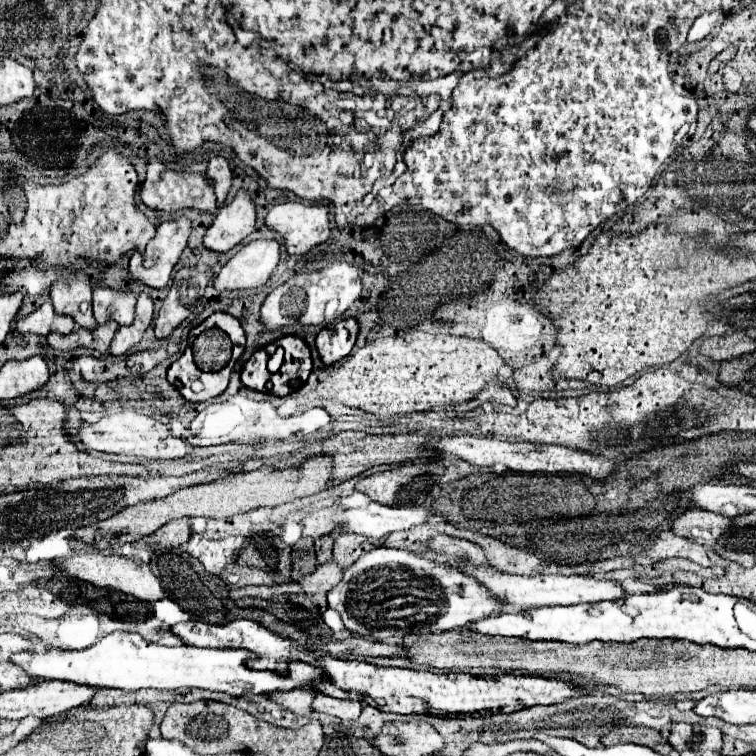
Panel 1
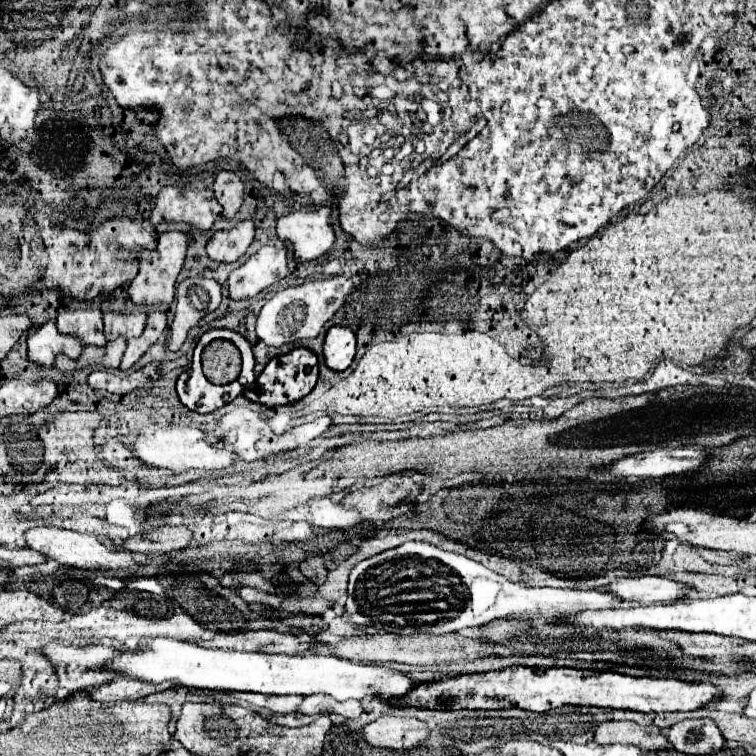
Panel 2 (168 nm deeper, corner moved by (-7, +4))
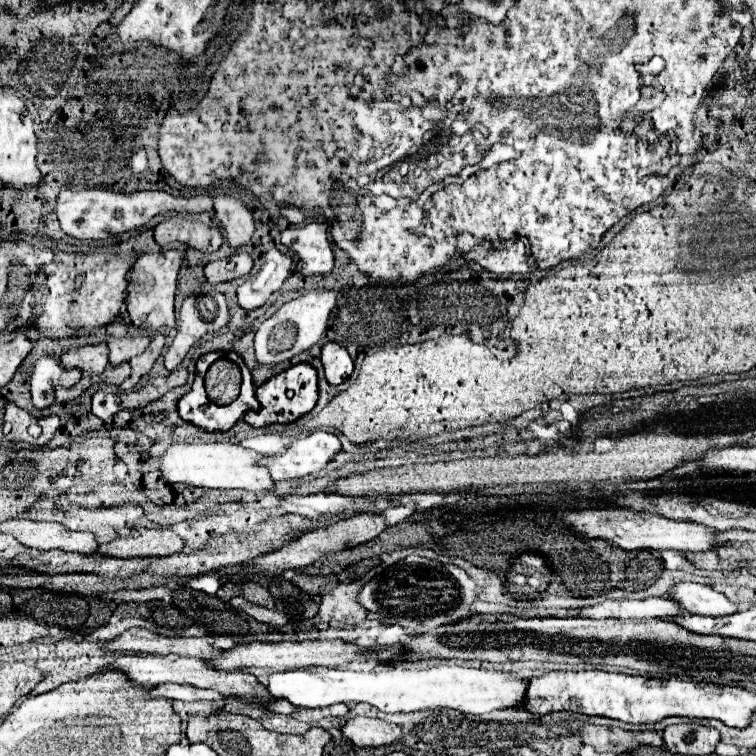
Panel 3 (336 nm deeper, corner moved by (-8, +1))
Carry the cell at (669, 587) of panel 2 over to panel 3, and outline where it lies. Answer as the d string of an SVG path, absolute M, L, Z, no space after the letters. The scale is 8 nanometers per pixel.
M682 582L672 588L668 598L676 600L690 614L728 616L728 614L738 612L738 604L730 602L722 592L714 590L712 586Z

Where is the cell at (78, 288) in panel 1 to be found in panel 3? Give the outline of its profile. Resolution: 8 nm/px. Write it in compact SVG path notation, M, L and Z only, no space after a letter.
M98 344L98 346L82 346L82 348L72 348L62 356L62 368L78 368L82 372L90 374L102 374L108 364L108 346Z

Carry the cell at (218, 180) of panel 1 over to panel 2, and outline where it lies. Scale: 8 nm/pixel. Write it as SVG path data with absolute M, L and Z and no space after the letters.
M219 171L213 183L213 191L223 207L223 215L231 219L243 201L243 181L233 171Z

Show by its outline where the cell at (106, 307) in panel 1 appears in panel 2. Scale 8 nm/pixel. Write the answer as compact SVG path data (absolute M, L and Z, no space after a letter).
M103 311L103 323L105 323L105 337L107 341L117 339L119 335L123 337L139 337L143 327L145 327L145 311L137 313L113 313L113 311Z

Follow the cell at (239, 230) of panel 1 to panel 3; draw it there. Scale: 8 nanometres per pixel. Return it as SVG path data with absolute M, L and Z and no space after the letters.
M242 252L224 260L208 262L204 268L204 274L208 284L220 284L220 282L230 282L236 278L248 276L250 270L252 270L252 256Z

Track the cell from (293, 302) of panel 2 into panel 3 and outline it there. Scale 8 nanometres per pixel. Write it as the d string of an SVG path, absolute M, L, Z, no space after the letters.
M334 290L308 292L296 300L286 302L272 318L264 320L262 326L258 328L258 332L254 334L254 352L256 352L258 364L274 366L274 364L294 358L296 354L312 348L314 344L318 344L318 340L322 338L322 334L326 330L328 316L334 306L336 306Z

